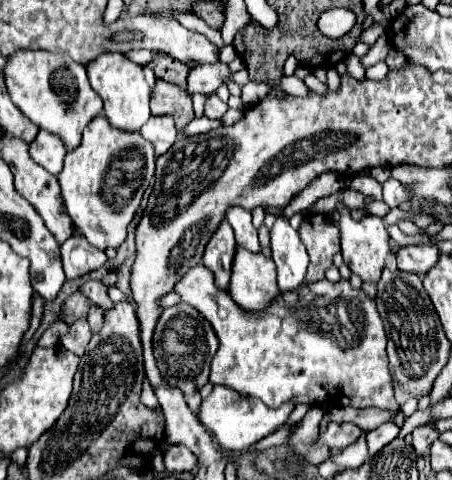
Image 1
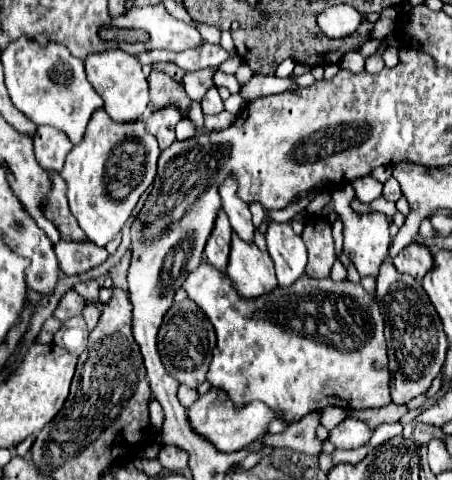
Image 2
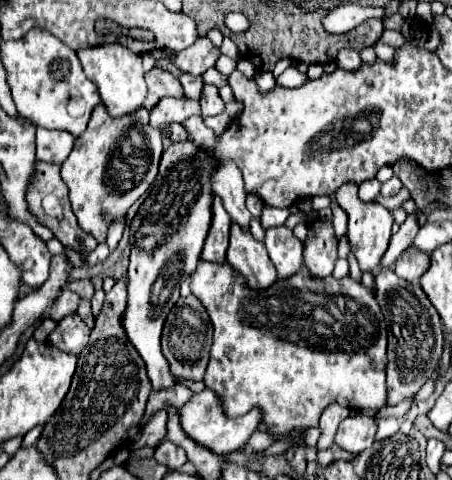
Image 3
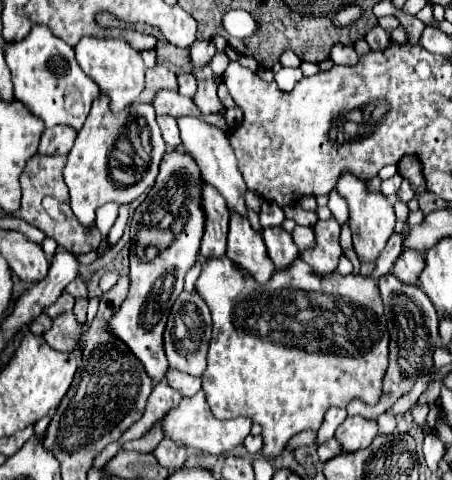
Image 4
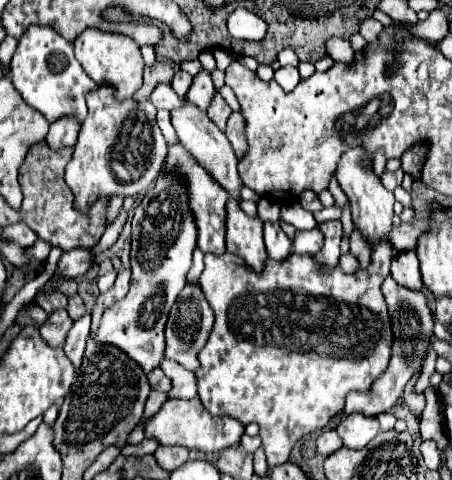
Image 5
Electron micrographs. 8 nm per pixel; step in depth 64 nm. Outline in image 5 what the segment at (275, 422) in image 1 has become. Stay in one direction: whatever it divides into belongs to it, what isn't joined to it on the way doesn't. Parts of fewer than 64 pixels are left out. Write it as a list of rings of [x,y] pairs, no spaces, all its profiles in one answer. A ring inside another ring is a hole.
[[[172,398],[162,404],[162,408],[148,418],[144,424],[144,438],[154,438],[160,446],[186,446],[200,452],[220,452],[228,446],[234,446],[240,442],[240,436],[244,434],[244,424],[240,424],[236,418],[230,416],[212,416],[198,398],[182,400]]]

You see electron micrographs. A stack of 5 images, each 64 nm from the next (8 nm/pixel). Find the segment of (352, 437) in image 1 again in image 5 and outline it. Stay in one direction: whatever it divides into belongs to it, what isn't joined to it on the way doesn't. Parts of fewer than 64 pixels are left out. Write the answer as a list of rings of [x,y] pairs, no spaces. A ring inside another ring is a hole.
[[[350,414],[340,420],[336,430],[346,448],[364,448],[380,432],[380,424],[374,416]]]

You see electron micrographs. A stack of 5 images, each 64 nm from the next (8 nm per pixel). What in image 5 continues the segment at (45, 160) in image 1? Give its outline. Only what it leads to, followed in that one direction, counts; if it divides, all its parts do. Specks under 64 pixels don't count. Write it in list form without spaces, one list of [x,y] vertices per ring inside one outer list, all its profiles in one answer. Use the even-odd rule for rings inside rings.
[[[62,116],[50,126],[46,142],[50,148],[74,146],[78,140],[78,132],[80,132],[80,122],[76,122],[74,116]]]

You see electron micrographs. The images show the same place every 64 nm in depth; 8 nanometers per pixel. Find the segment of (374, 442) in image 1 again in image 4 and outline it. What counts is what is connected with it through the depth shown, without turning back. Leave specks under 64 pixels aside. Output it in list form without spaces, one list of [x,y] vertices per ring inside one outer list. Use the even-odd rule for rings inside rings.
[[[384,412],[382,416],[378,416],[378,426],[380,426],[380,434],[392,434],[396,430],[396,418],[392,412]]]

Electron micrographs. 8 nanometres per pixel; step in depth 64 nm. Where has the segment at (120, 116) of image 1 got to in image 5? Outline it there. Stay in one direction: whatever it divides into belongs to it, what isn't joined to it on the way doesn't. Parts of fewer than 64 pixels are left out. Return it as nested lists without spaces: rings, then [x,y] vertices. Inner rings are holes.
[[[86,28],[76,40],[74,40],[74,54],[76,60],[82,64],[84,72],[96,82],[108,82],[116,88],[116,98],[128,100],[136,92],[136,88],[142,86],[142,70],[144,60],[140,56],[138,44],[118,32],[100,32],[98,28]]]

